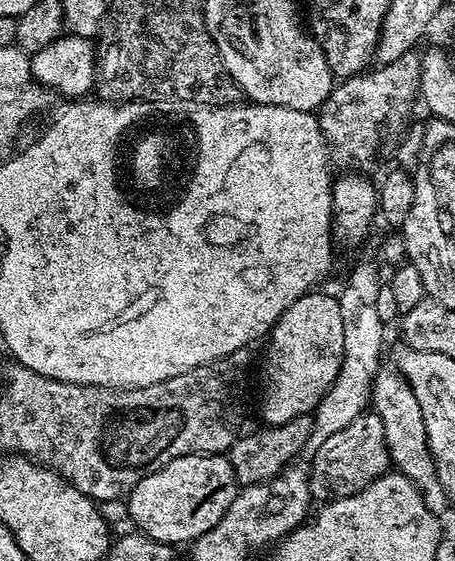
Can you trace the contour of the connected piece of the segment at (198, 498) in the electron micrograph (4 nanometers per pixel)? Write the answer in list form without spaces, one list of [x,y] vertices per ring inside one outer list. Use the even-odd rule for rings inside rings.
[[[227,454],[187,455],[142,477],[126,496],[126,502],[139,534],[159,543],[191,545],[202,533],[222,521],[222,513],[230,509],[230,501],[234,501],[237,490],[236,474]]]

